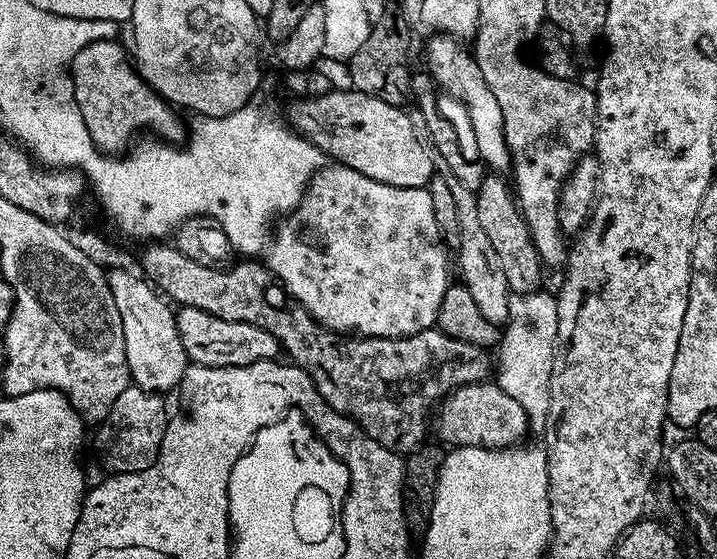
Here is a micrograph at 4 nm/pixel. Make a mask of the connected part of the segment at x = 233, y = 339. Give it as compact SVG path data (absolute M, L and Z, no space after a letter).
M181 307L176 312L178 334L189 361L206 366L246 366L259 360L274 360L281 355L280 343L266 330L242 322L226 322L206 310Z

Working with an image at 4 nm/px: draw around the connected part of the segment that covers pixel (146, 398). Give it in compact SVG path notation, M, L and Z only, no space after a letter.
M129 386L118 394L114 406L107 418L99 421L96 432L96 448L104 455L104 464L109 473L141 472L158 458L162 446L162 434L170 419L170 411L164 405L165 397L158 392L147 392L135 386Z

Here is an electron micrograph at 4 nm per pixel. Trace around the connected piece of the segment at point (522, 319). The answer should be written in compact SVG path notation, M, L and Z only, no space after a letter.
M537 290L512 294L508 298L508 323L498 341L500 348L500 373L495 373L499 384L522 410L526 410L528 423L533 429L543 429L550 410L550 374L556 353L558 310L553 293Z

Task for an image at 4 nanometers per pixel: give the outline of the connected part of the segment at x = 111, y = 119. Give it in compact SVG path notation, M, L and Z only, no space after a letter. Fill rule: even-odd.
M99 40L78 50L78 54L70 65L70 75L72 91L76 93L76 104L82 110L86 130L90 130L90 138L101 152L123 153L137 137L144 133L165 142L180 142L185 139L186 124L176 117L177 109L168 101L163 100L141 78L129 53L128 56L124 53L120 42ZM139 132L144 133L139 134Z

